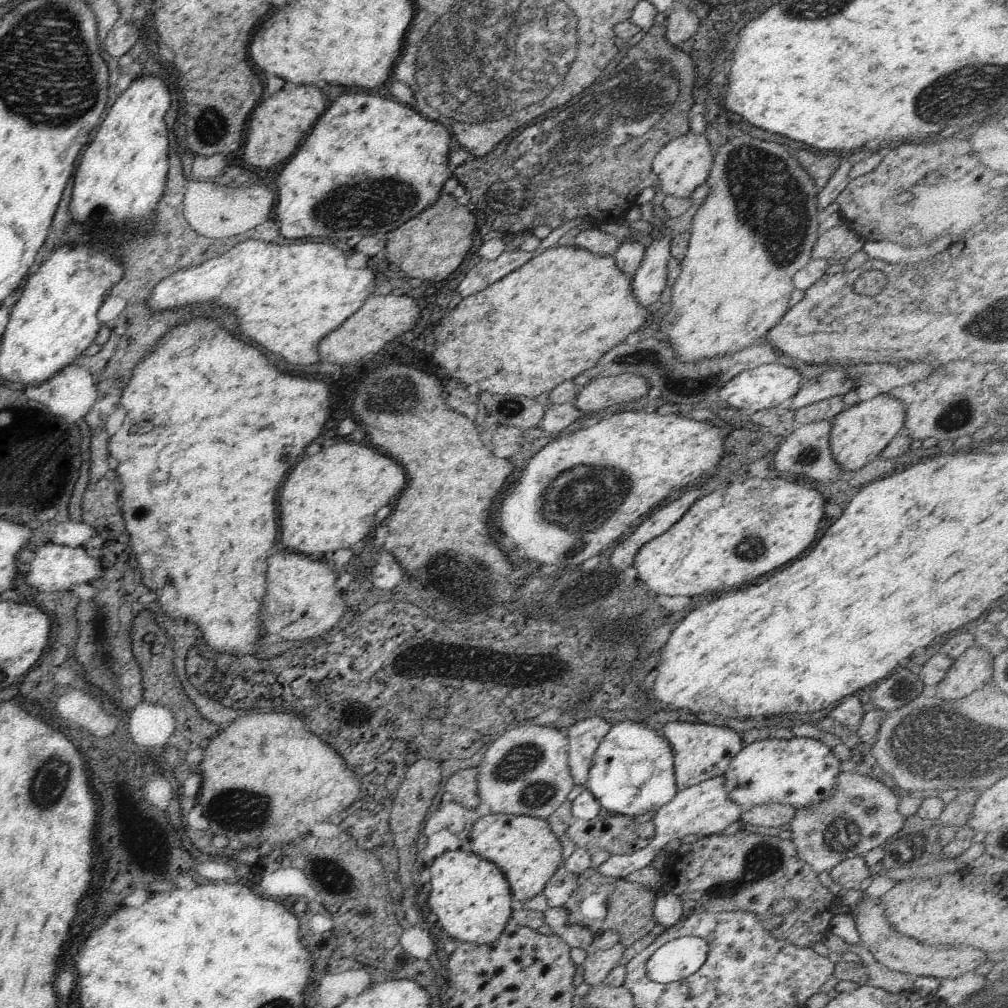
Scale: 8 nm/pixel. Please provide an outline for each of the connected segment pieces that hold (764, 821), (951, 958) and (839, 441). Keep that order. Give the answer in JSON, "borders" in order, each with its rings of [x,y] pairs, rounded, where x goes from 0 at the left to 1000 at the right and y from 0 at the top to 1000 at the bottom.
{"borders":[[[[754,798],[738,805],[735,813],[752,821],[774,821],[789,811],[790,802],[784,798]]],[[[858,888],[853,899],[848,900],[847,911],[849,921],[855,931],[855,937],[875,958],[889,962],[907,969],[927,968],[935,972],[946,972],[958,964],[964,964],[978,952],[978,946],[972,942],[950,940],[934,941],[933,938],[915,938],[908,931],[895,929],[885,921],[885,917],[879,911],[879,899],[875,897],[875,891],[863,891]]],[[[874,390],[836,407],[827,417],[823,429],[823,448],[827,452],[827,458],[831,458],[837,469],[842,471],[873,453],[877,444],[896,427],[899,403],[895,397],[883,393],[882,390]]]]}

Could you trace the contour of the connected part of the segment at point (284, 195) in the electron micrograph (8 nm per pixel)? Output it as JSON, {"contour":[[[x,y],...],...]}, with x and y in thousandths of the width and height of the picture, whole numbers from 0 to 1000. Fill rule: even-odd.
{"contour":[[[351,93],[351,95],[337,95],[325,109],[325,113],[319,113],[310,131],[304,135],[302,143],[298,143],[298,147],[294,149],[294,153],[280,164],[279,171],[274,175],[274,219],[278,224],[278,232],[282,236],[289,236],[291,238],[317,238],[329,240],[329,238],[345,238],[351,234],[367,234],[373,232],[383,235],[385,230],[397,226],[399,222],[407,220],[411,214],[415,214],[417,210],[421,210],[423,206],[432,203],[435,200],[435,192],[438,190],[438,185],[446,179],[449,172],[444,168],[445,161],[445,142],[446,133],[440,125],[435,125],[433,121],[427,121],[423,117],[419,117],[415,111],[411,111],[405,105],[395,103],[389,97],[381,97],[377,93]]]}

